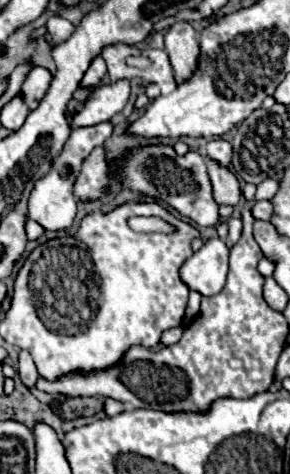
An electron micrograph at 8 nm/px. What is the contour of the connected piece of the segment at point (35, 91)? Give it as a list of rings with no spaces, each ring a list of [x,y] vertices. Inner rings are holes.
[[[33,68],[27,74],[27,78],[21,86],[21,98],[29,110],[37,108],[37,104],[45,96],[49,84],[51,84],[51,74],[45,68]]]

